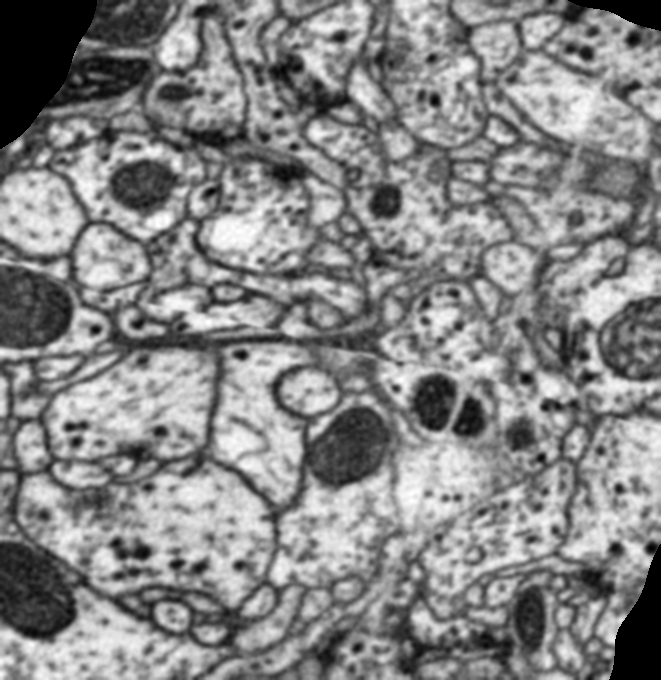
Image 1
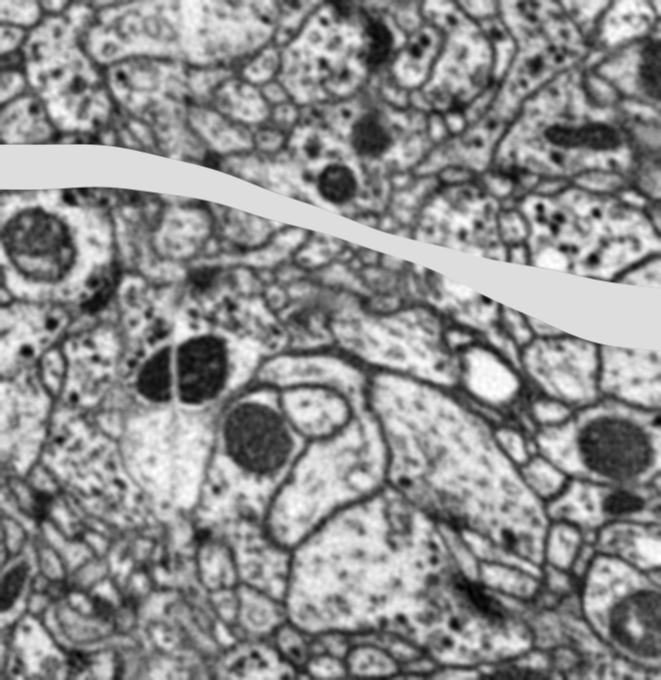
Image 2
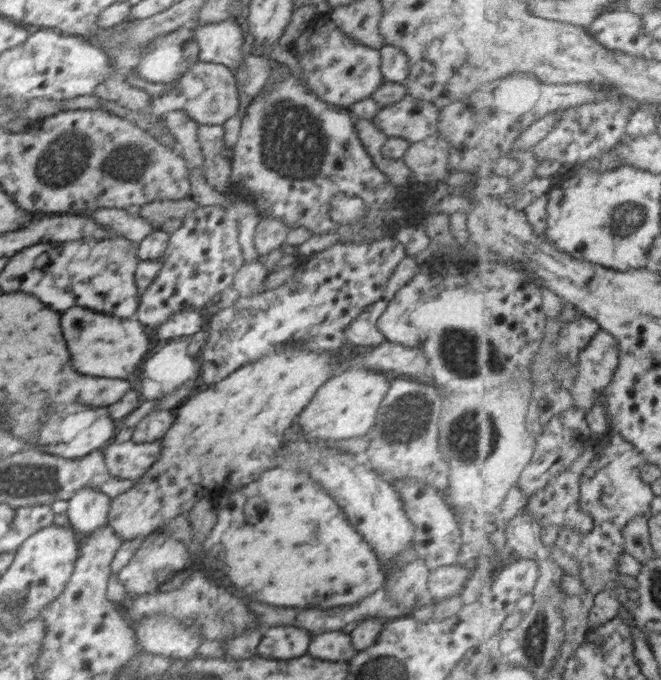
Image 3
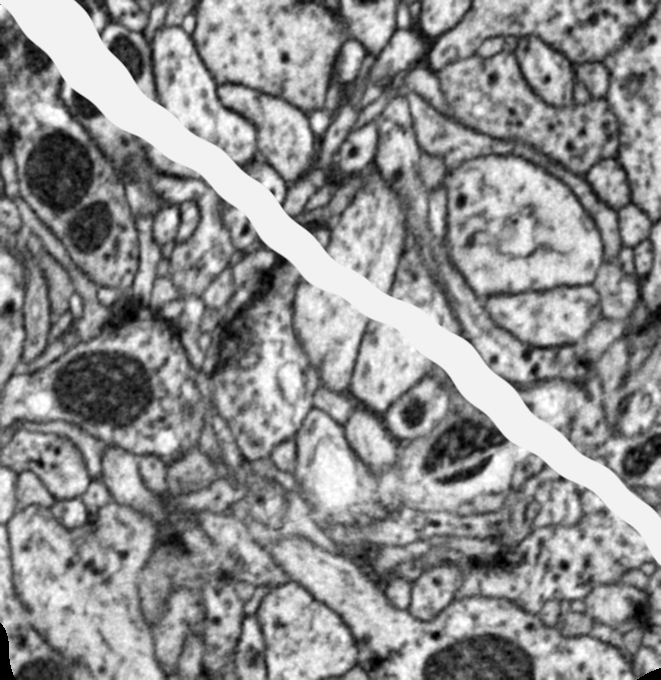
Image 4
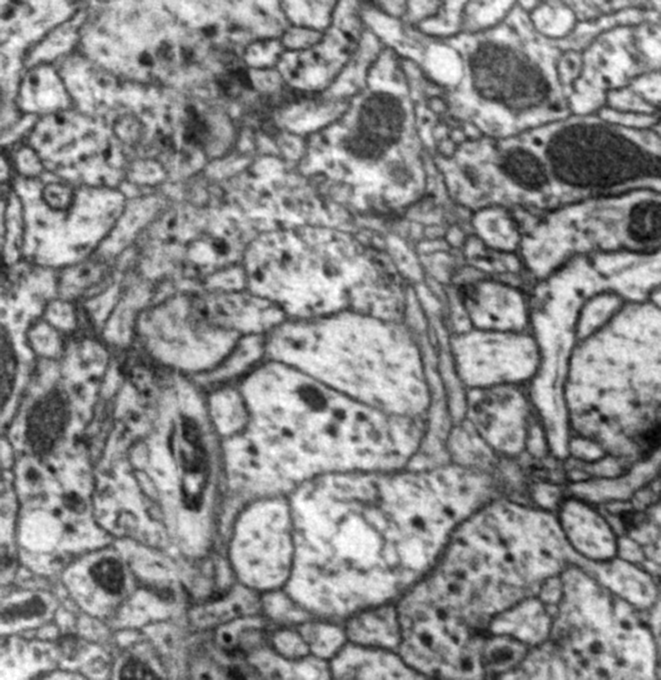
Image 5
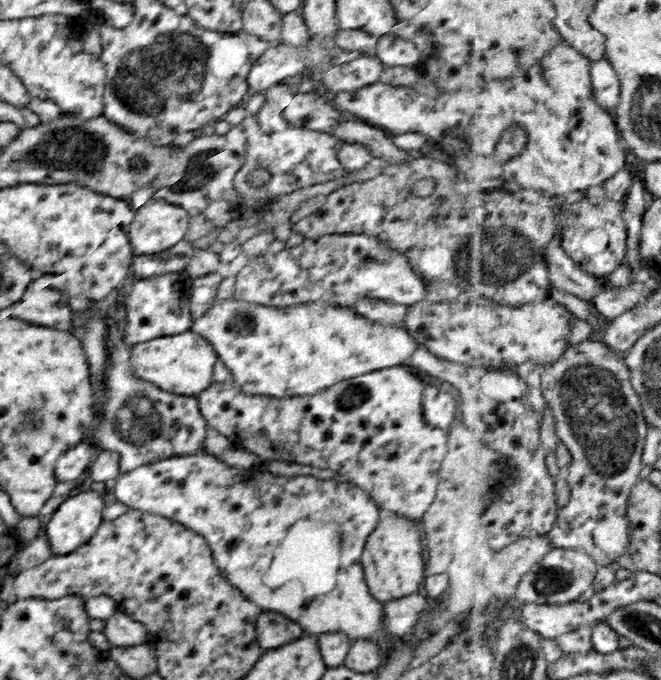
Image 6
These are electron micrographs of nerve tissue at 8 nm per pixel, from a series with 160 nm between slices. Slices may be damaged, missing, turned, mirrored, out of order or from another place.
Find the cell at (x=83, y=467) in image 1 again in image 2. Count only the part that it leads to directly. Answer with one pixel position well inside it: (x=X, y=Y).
(x=512, y=580)

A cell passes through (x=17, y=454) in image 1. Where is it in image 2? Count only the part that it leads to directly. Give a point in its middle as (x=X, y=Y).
(x=565, y=540)

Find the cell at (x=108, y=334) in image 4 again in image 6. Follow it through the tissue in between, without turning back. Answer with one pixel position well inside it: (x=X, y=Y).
(x=296, y=158)

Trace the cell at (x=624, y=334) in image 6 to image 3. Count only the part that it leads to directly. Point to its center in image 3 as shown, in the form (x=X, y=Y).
(x=597, y=364)

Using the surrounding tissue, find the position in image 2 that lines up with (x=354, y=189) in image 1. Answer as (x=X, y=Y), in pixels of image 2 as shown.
(x=374, y=181)

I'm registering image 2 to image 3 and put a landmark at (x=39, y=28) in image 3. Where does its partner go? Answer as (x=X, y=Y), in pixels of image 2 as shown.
(x=627, y=0)

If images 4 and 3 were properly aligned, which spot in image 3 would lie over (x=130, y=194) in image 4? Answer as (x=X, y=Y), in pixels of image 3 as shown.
(x=117, y=214)

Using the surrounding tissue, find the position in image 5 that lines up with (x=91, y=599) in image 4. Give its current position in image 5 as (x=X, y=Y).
(x=175, y=43)

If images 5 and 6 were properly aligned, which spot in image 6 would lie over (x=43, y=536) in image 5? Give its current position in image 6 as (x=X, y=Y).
(x=610, y=542)

